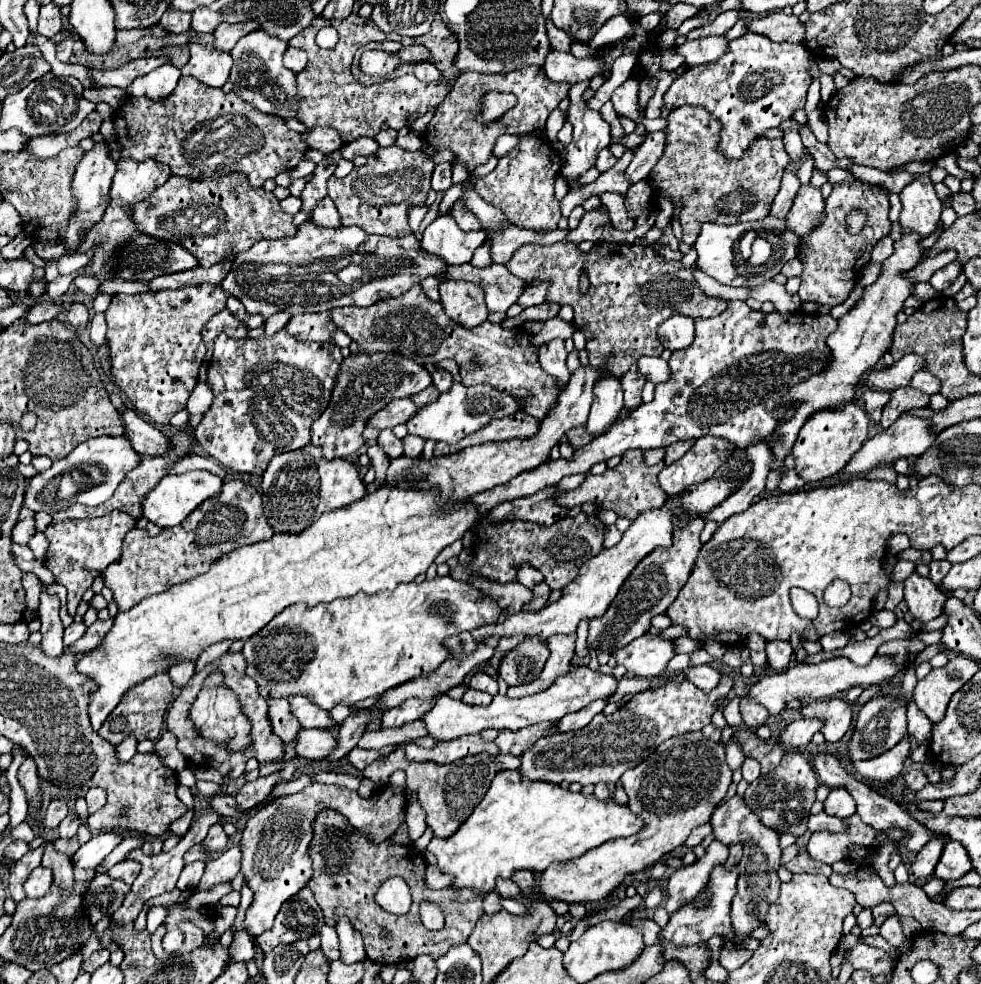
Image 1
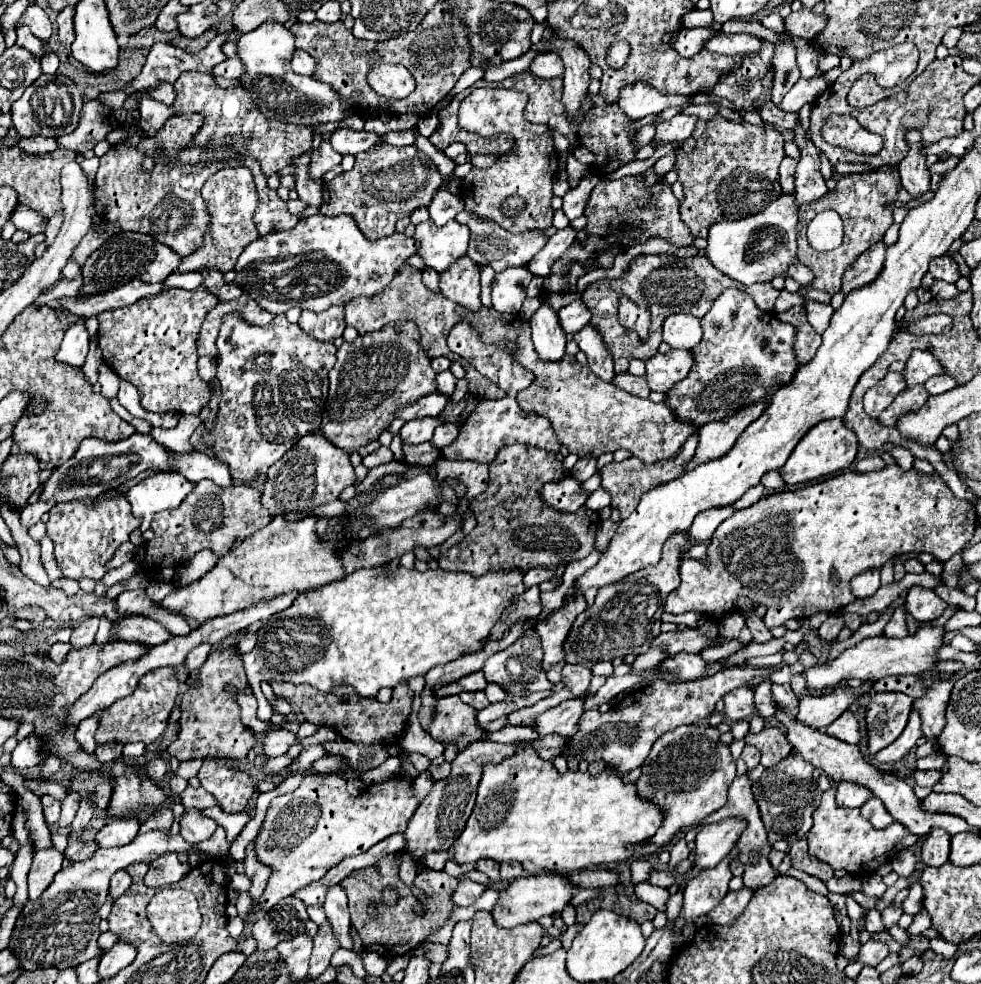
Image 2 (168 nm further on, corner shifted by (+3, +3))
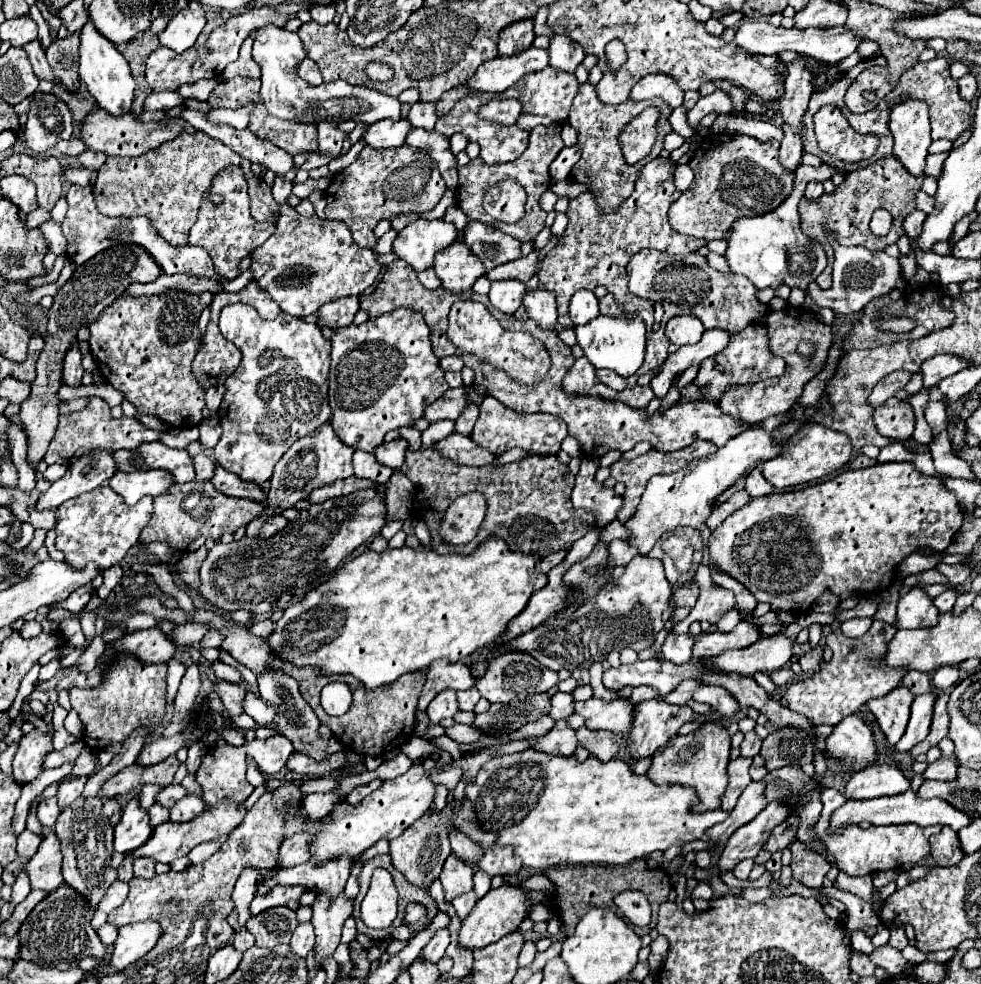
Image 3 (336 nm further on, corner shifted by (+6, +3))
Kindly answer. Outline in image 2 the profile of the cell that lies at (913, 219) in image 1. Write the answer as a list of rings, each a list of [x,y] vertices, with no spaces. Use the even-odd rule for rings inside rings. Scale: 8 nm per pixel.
[[[909,130],[905,134],[905,142],[909,146],[909,152],[899,162],[901,184],[909,194],[921,196],[921,194],[925,194],[929,190],[929,170],[925,166],[921,134],[917,130]]]

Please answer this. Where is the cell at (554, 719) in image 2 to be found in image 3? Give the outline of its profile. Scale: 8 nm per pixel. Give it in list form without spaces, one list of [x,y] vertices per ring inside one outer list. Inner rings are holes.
[[[590,698],[588,702],[574,702],[574,712],[586,720],[586,728],[590,730],[628,730],[632,722],[632,706],[618,698],[610,704]]]

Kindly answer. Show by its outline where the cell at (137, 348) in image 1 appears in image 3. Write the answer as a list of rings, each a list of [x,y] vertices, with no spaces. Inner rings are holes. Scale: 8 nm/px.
[[[168,290],[160,296],[142,296],[142,298],[118,298],[110,304],[98,322],[92,322],[90,328],[90,350],[98,364],[100,374],[116,390],[124,392],[124,398],[136,406],[140,414],[156,416],[172,428],[192,428],[202,422],[202,408],[206,406],[202,386],[192,374],[192,360],[196,356],[196,342],[200,338],[198,318],[206,306],[210,306],[212,294],[186,294],[178,290]]]

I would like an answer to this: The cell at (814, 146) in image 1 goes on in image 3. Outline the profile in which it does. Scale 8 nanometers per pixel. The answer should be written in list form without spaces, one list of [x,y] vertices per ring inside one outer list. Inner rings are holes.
[[[716,82],[714,90],[726,90],[726,92],[730,92],[730,98],[734,102],[734,110],[736,112],[744,112],[744,104],[746,104],[746,100],[750,100],[750,94],[746,90],[742,90],[740,86],[734,86],[730,82]]]

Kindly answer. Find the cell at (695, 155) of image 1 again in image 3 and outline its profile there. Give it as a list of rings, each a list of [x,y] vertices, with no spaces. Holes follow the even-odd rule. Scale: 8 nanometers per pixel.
[[[708,134],[708,138],[700,140],[698,150],[688,164],[694,170],[694,182],[670,206],[668,218],[676,232],[694,238],[722,240],[734,220],[766,214],[792,192],[794,172],[778,162],[776,140],[760,142],[746,134]]]

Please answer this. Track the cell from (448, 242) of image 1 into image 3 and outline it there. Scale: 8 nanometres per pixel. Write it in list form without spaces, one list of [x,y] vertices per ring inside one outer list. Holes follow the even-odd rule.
[[[416,220],[400,230],[394,252],[416,272],[434,266],[434,254],[458,240],[458,230],[444,220]]]

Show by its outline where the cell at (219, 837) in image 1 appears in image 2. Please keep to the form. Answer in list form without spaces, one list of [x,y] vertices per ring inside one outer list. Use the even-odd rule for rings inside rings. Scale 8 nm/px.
[[[189,810],[189,812],[183,812],[179,820],[179,828],[181,828],[181,836],[193,844],[193,842],[211,838],[211,834],[217,828],[217,822],[203,816],[199,810]]]

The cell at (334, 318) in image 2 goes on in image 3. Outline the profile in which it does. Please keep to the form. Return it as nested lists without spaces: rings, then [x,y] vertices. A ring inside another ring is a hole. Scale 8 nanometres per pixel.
[[[346,296],[338,298],[336,302],[328,302],[322,306],[316,316],[318,316],[318,326],[320,328],[346,328],[352,324],[354,314],[358,312],[358,296]]]

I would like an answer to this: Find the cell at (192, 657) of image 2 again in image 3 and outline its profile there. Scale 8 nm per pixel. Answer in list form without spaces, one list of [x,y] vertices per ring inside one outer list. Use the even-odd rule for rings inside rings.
[[[210,630],[202,640],[200,640],[200,646],[202,648],[218,648],[222,644],[222,636],[216,632],[216,630]]]

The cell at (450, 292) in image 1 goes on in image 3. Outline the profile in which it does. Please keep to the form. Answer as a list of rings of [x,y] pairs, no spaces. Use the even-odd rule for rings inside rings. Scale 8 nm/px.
[[[460,240],[436,254],[434,270],[442,282],[442,288],[456,294],[472,290],[474,282],[486,274],[486,268],[482,266],[480,258],[474,256]]]

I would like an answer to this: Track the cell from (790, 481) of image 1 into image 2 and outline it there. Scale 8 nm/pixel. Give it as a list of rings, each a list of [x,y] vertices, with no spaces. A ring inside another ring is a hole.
[[[771,470],[767,472],[763,478],[761,478],[761,484],[767,488],[767,490],[783,490],[785,488],[785,482],[781,478],[781,474],[777,470]]]

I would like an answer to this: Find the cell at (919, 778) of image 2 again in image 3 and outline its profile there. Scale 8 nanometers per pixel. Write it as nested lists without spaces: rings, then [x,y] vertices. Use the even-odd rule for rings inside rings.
[[[940,756],[934,764],[928,764],[928,768],[922,772],[924,780],[954,780],[956,778],[956,760]]]

